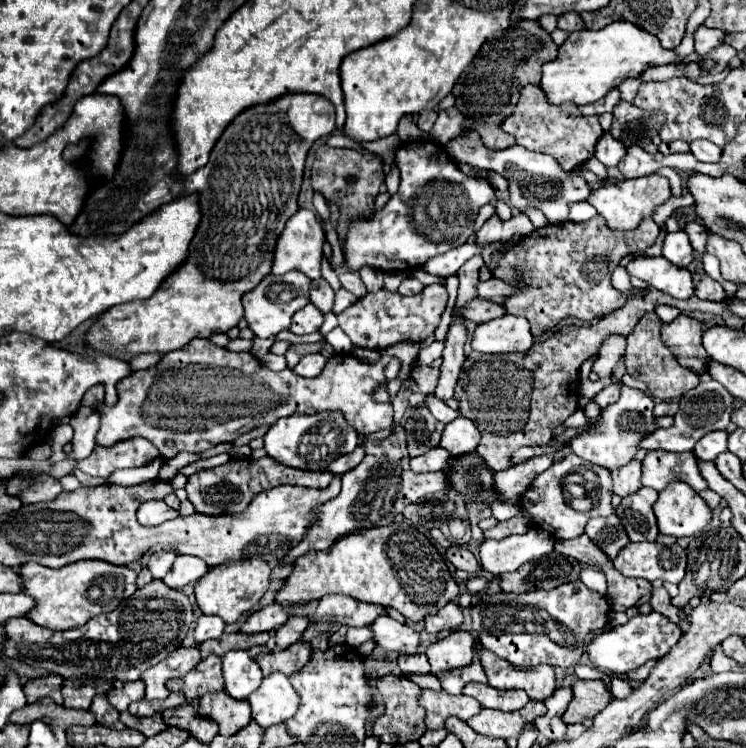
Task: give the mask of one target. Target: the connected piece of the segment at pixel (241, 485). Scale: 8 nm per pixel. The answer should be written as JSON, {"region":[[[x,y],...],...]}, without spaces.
{"region":[[[264,456],[260,460],[248,460],[248,458],[232,458],[228,464],[210,468],[210,470],[198,470],[188,478],[186,492],[188,500],[194,504],[196,512],[206,514],[224,514],[224,512],[240,512],[246,510],[248,502],[254,494],[272,488],[274,484],[294,484],[294,486],[308,486],[308,488],[326,488],[332,482],[330,472],[312,472],[312,470],[292,470],[288,466],[280,466],[272,458]]]}

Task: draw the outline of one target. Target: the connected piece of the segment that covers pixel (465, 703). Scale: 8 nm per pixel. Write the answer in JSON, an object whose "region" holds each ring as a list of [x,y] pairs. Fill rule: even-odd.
{"region":[[[422,690],[420,692],[420,706],[426,710],[426,728],[436,730],[444,726],[444,718],[458,716],[460,720],[472,718],[472,714],[480,712],[480,702],[476,698],[468,698],[464,694],[452,696],[444,690]]]}

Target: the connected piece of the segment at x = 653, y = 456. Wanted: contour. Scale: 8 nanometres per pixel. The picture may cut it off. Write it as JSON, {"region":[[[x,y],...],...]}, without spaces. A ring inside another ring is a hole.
{"region":[[[652,450],[642,460],[642,486],[664,490],[670,482],[684,482],[696,492],[708,488],[708,482],[696,466],[694,452],[672,454],[666,450]]]}

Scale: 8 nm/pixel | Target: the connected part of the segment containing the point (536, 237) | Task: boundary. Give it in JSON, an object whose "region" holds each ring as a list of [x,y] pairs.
{"region":[[[594,216],[588,222],[548,224],[546,228],[534,230],[530,236],[514,244],[494,268],[494,276],[504,282],[516,282],[518,278],[526,280],[526,290],[504,302],[508,314],[524,316],[532,326],[534,338],[542,336],[568,316],[576,316],[582,322],[592,322],[604,314],[610,314],[628,300],[626,294],[612,288],[610,276],[614,268],[628,252],[646,250],[652,246],[658,232],[660,228],[652,218],[644,220],[634,230],[620,232],[610,230],[602,216]]]}

